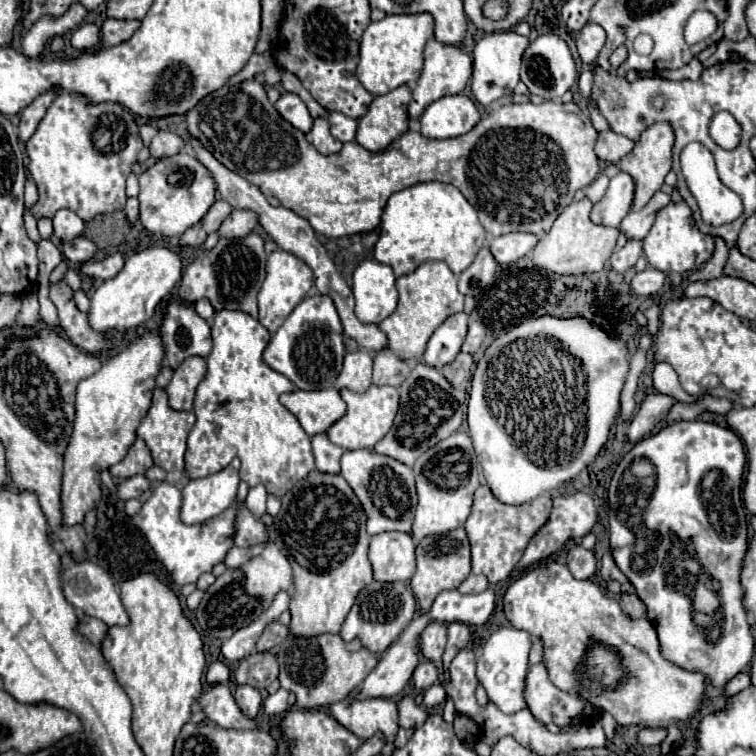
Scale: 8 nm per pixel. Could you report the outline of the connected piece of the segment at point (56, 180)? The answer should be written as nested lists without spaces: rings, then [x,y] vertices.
[[[57,95],[25,145],[29,173],[39,191],[37,205],[31,207],[31,213],[35,219],[51,219],[59,209],[71,209],[83,221],[91,221],[95,215],[123,209],[127,199],[125,181],[141,147],[139,127],[133,115],[119,103],[89,107],[77,95]]]

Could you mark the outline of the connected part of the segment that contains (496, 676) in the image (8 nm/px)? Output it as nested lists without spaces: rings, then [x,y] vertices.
[[[501,627],[493,631],[491,637],[483,643],[483,653],[477,659],[477,679],[485,687],[489,699],[503,713],[517,713],[527,707],[523,691],[529,669],[529,651],[531,651],[531,635],[515,627]]]

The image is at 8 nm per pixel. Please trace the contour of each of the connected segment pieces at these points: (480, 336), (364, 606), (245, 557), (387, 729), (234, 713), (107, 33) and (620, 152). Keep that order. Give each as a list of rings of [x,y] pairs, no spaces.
[[[469,323],[469,333],[461,347],[463,353],[475,353],[485,339],[485,325],[483,323]]]
[[[371,583],[361,591],[357,597],[357,603],[349,611],[343,629],[341,639],[345,643],[359,639],[363,647],[367,647],[373,653],[383,653],[399,635],[401,631],[411,623],[415,613],[415,597],[411,589],[403,583]]]
[[[231,547],[229,553],[225,555],[225,561],[223,561],[223,563],[225,563],[227,567],[233,567],[233,569],[235,569],[235,567],[241,567],[241,563],[247,563],[253,555],[255,555],[255,549],[251,549],[251,547],[249,547],[249,549]]]
[[[347,697],[345,701],[331,705],[329,711],[345,729],[361,739],[369,739],[377,731],[381,731],[389,739],[389,743],[393,743],[399,729],[397,703],[393,699],[353,701],[351,697]]]
[[[227,685],[211,687],[209,691],[201,695],[199,703],[203,705],[203,711],[207,713],[207,717],[223,729],[235,729],[235,731],[257,731],[259,729],[255,719],[249,719],[243,715],[243,711],[235,703]]]
[[[105,19],[101,25],[101,43],[103,47],[113,47],[117,43],[123,43],[133,35],[133,31],[139,27],[139,21],[117,21],[117,19]]]
[[[611,129],[599,131],[597,143],[595,143],[595,153],[601,161],[607,163],[619,163],[621,157],[625,157],[633,149],[633,141],[625,135],[617,135]]]

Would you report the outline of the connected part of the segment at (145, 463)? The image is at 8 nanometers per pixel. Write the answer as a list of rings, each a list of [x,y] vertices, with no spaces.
[[[137,439],[123,461],[119,461],[117,465],[111,465],[109,467],[109,473],[117,479],[127,479],[127,477],[133,477],[137,473],[145,473],[149,467],[153,467],[153,457],[145,445],[143,439]]]

